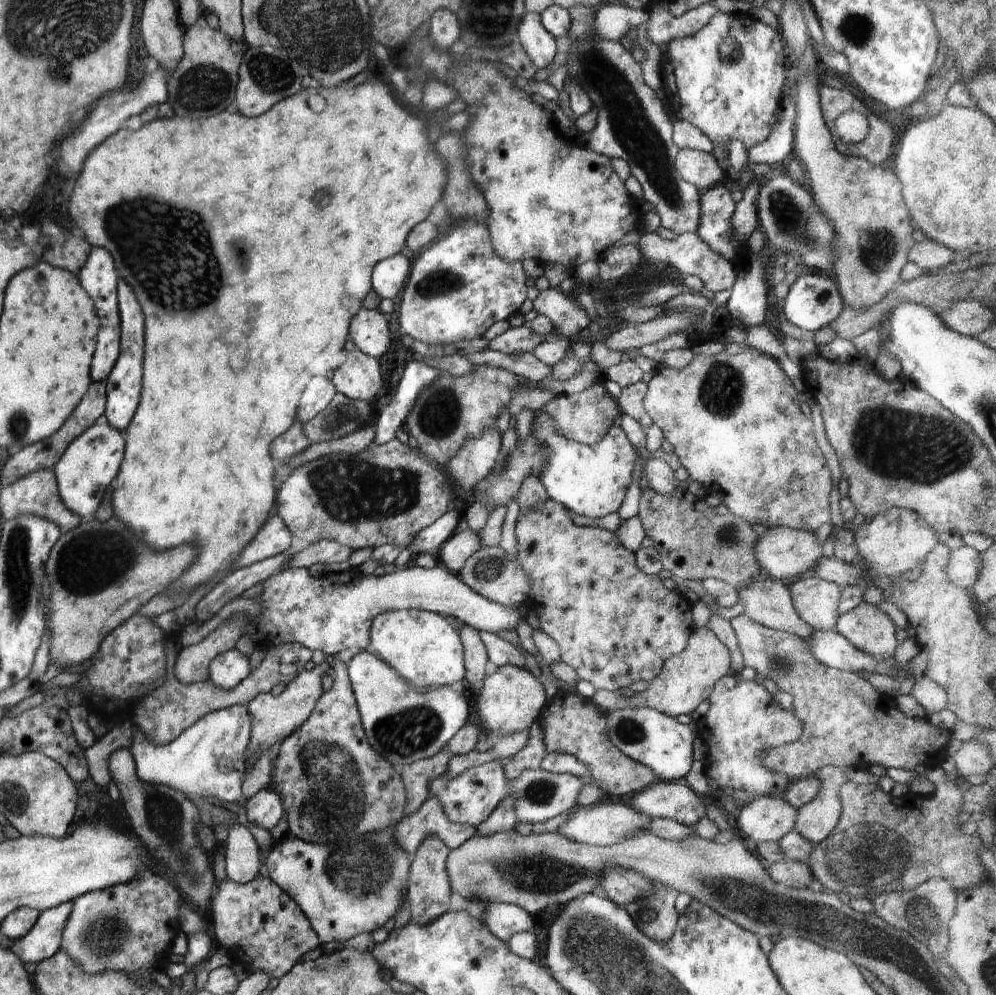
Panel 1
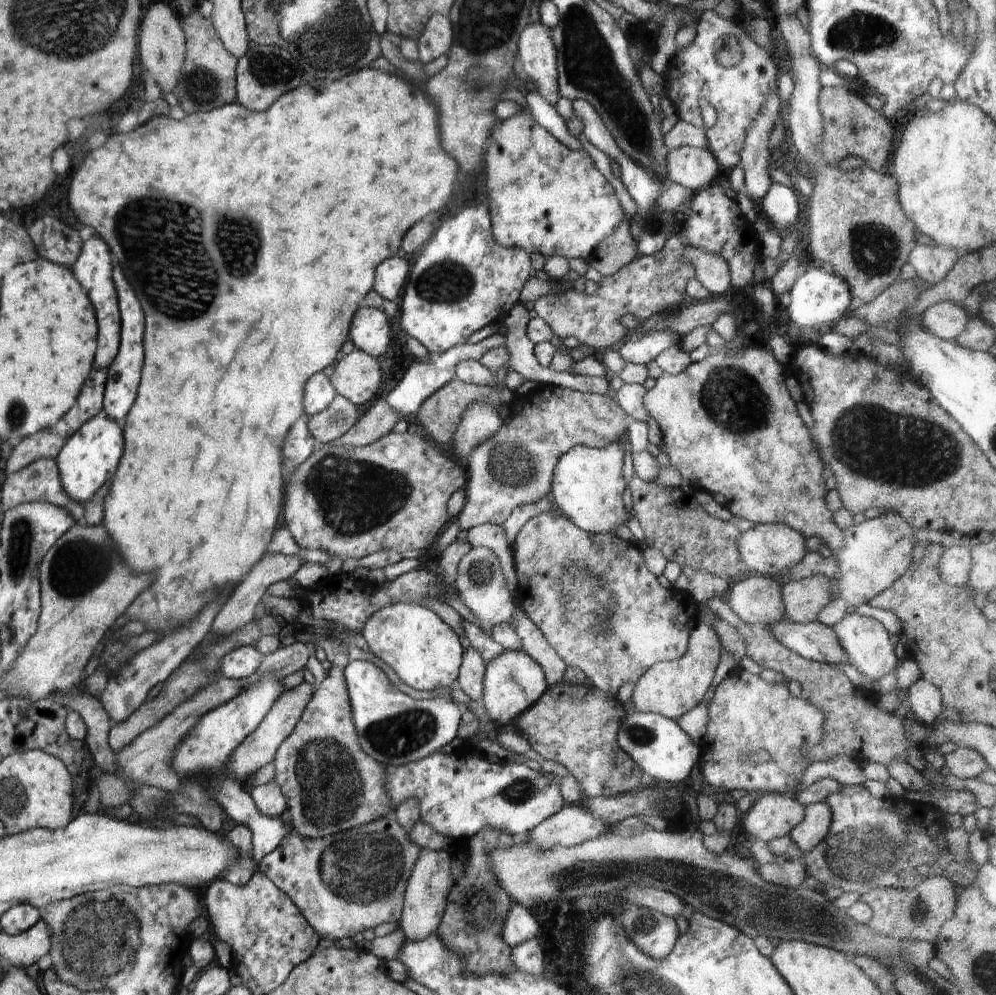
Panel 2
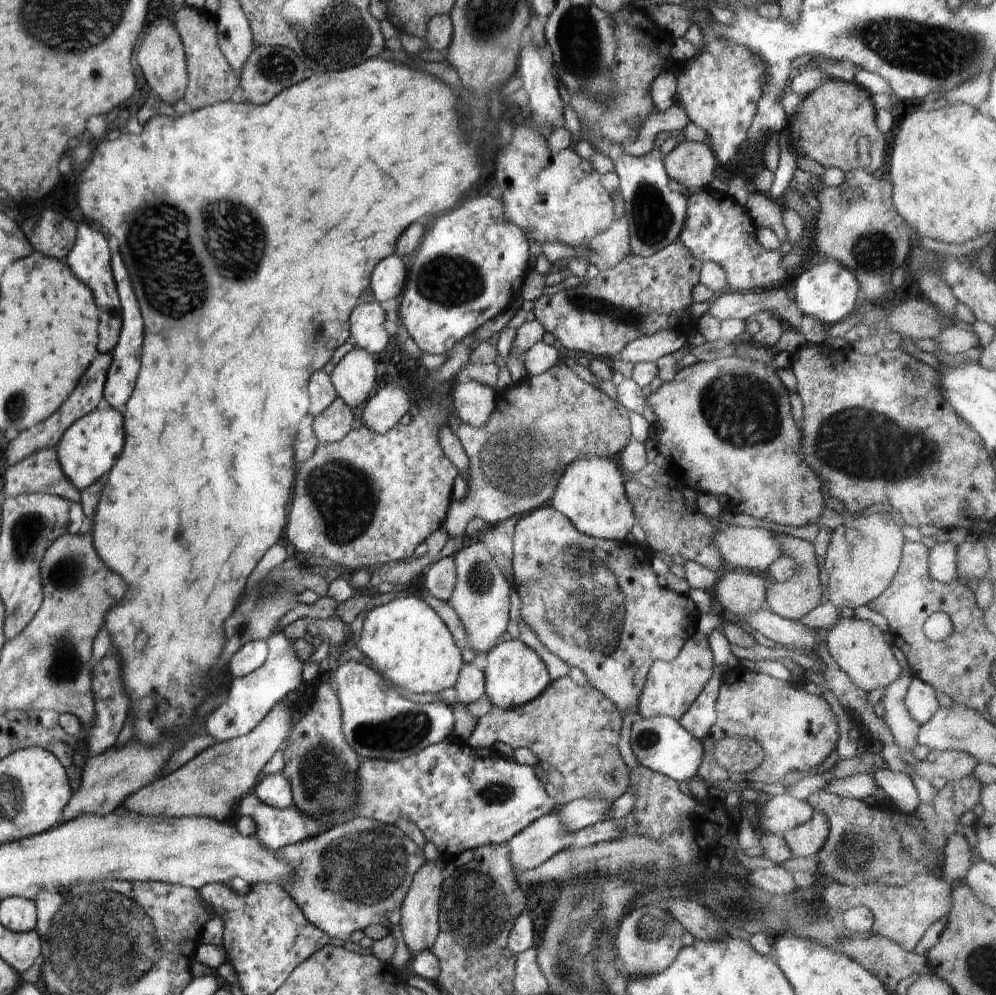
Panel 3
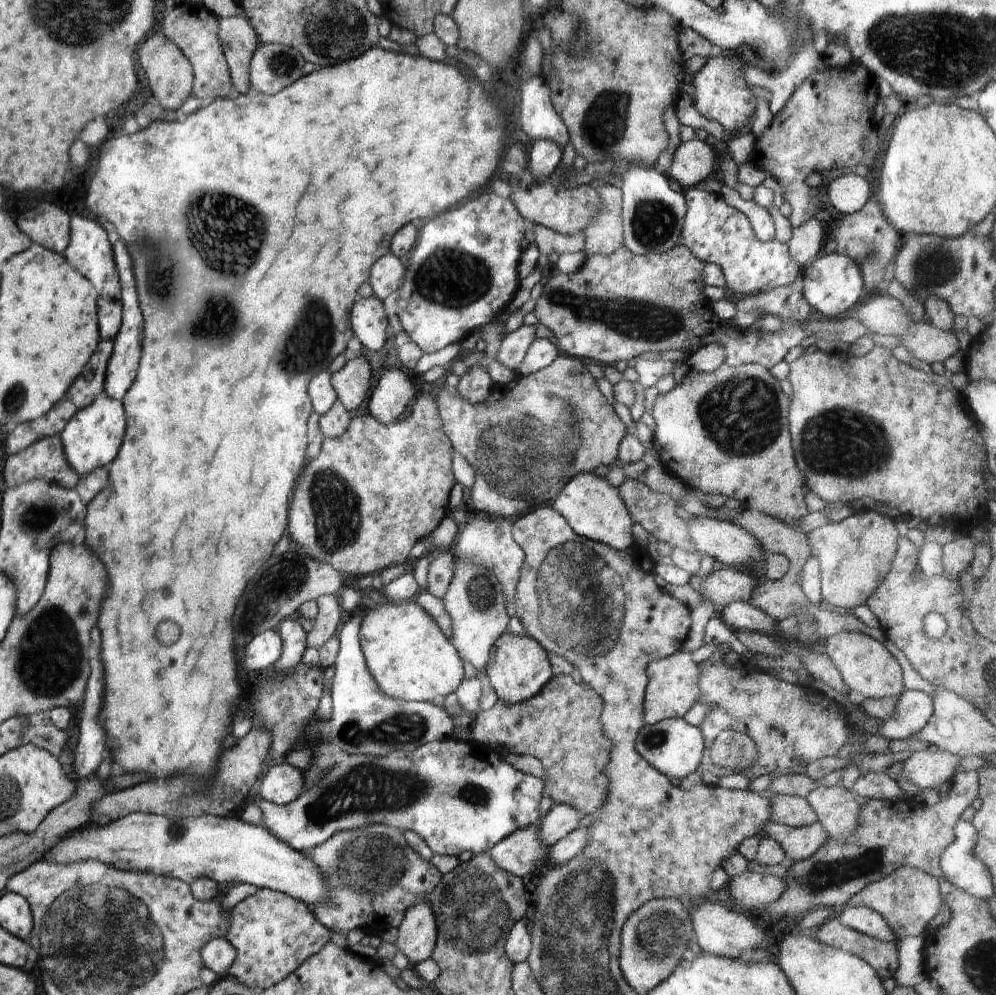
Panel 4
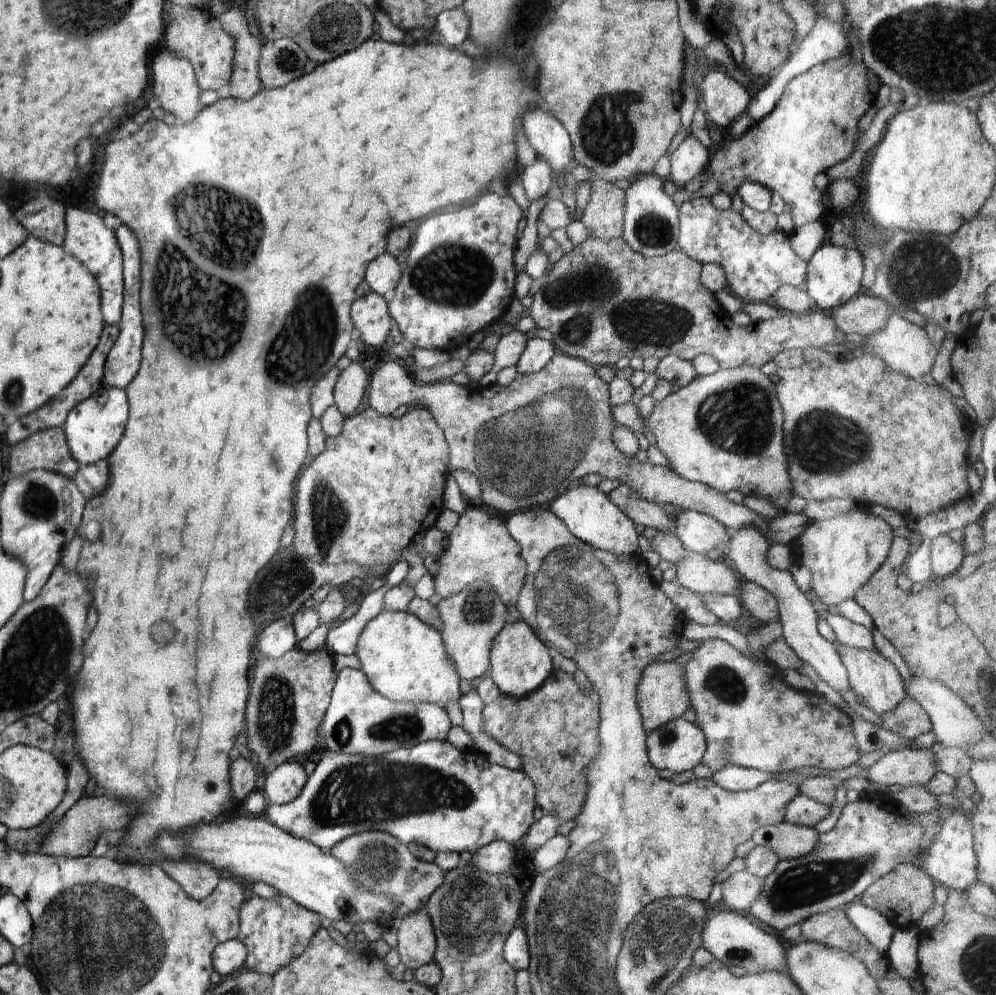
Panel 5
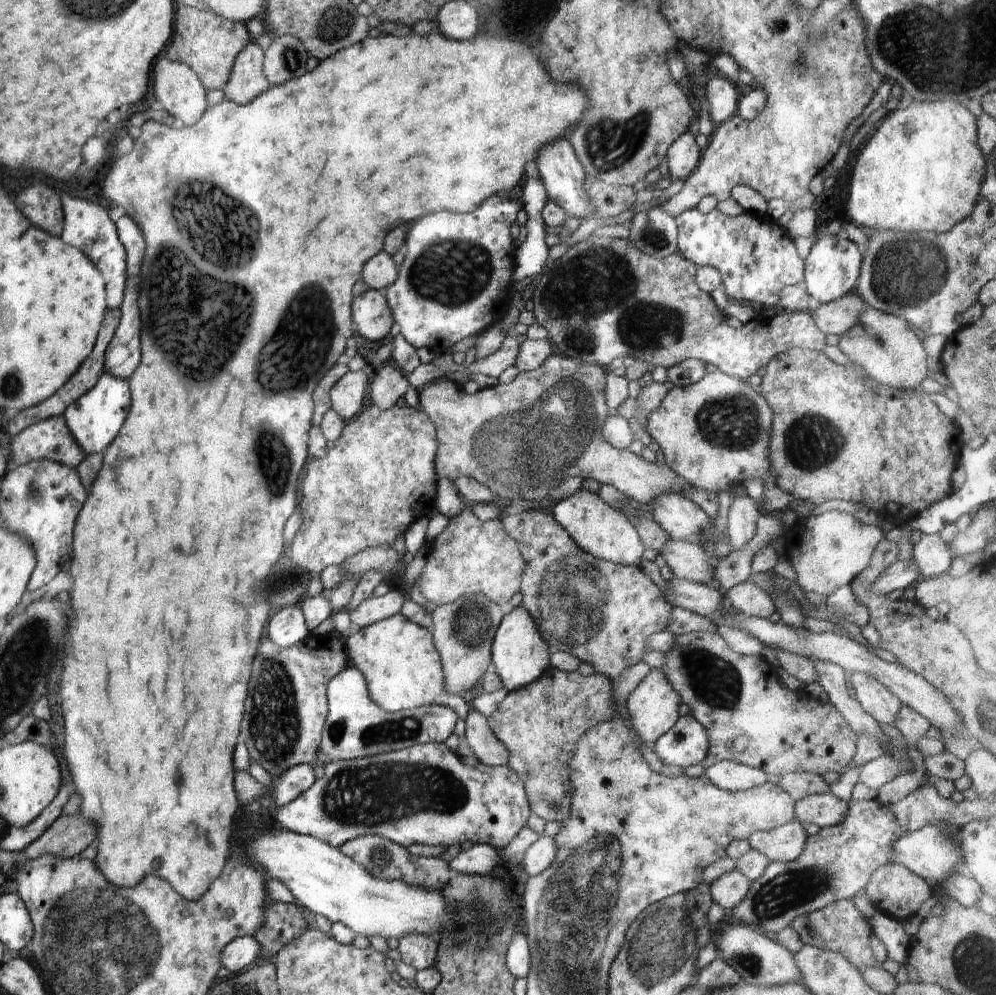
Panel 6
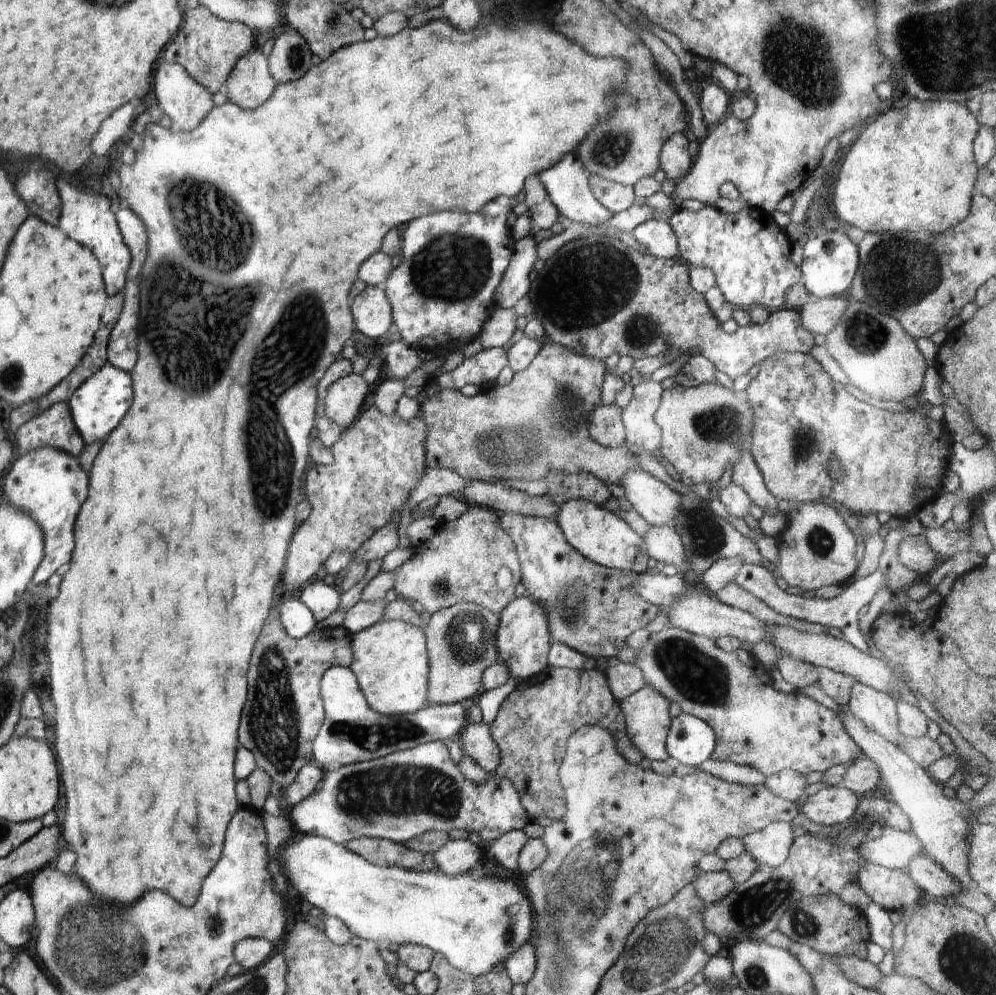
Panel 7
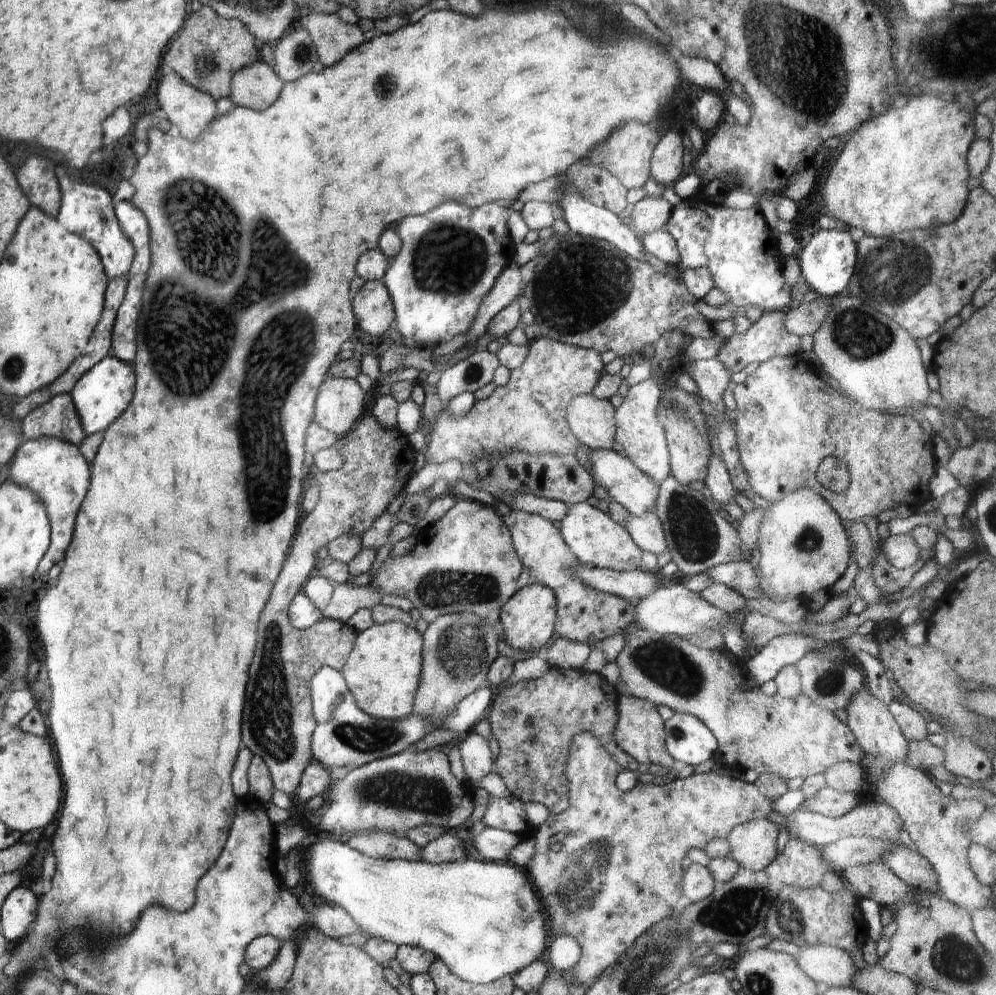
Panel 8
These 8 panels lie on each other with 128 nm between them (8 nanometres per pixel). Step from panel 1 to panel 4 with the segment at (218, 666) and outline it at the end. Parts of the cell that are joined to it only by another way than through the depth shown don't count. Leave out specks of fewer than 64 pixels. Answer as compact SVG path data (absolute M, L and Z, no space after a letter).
M265 630L257 633L248 644L246 644L246 658L242 658L242 666L248 672L258 672L264 668L270 669L278 660L282 652L282 639L275 630Z

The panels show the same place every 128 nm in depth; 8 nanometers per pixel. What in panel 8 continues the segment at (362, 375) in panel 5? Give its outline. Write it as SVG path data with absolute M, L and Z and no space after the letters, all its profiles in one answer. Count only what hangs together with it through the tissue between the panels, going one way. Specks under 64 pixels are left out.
M327 377L317 394L314 421L342 438L358 422L364 410L364 396L366 392L356 379Z

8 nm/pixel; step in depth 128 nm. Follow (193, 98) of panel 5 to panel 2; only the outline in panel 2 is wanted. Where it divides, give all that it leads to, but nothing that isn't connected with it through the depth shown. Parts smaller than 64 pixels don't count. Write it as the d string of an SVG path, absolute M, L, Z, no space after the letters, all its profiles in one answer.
M158 1L150 5L139 30L139 46L140 58L147 68L146 72L151 72L162 92L168 93L168 90L176 86L181 73L185 59L185 34L179 15L176 15L167 3Z

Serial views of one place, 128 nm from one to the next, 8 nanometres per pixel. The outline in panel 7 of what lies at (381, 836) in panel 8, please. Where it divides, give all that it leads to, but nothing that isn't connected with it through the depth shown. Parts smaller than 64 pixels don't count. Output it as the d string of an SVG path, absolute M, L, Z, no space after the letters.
M360 837L347 842L345 847L379 867L397 866L411 871L439 870L432 853L419 853L405 844L388 839Z

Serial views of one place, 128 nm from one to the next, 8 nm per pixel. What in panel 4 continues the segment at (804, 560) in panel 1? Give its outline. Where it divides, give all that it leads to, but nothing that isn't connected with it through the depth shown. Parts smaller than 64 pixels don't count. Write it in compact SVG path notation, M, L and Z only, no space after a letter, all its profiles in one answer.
M698 516L690 520L689 531L696 550L714 557L721 566L754 564L765 556L759 540L730 520Z

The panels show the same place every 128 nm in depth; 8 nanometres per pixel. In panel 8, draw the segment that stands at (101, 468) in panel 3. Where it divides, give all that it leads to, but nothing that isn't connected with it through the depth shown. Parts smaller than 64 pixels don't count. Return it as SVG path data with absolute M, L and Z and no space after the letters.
M110 354L104 360L87 370L74 385L69 394L76 404L81 425L85 433L93 435L105 430L128 408L136 386L136 373L133 365L122 362Z

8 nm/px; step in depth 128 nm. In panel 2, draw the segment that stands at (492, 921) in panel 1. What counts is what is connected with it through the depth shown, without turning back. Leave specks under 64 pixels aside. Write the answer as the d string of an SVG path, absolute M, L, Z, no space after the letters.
M512 903L503 922L502 938L513 947L525 940L530 940L538 934L538 922L530 913L530 909L520 903Z

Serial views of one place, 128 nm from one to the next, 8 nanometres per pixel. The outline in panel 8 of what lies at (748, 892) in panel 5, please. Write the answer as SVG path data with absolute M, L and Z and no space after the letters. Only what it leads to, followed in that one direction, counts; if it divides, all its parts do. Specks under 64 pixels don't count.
M693 863L690 868L685 868L682 877L683 895L691 903L704 901L711 896L718 886L713 874L708 867Z

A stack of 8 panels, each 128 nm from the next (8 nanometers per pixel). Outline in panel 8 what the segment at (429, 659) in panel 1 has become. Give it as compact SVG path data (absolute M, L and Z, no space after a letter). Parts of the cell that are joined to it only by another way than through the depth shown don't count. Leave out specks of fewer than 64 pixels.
M403 622L374 623L357 633L354 648L340 669L359 708L390 721L409 717L420 684L422 649L423 635Z

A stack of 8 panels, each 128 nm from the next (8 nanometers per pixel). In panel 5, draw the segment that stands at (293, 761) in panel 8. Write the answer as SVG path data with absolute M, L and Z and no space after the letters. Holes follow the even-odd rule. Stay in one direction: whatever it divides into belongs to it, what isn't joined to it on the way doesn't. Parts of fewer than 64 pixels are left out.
M416 406L410 412L406 412L401 418L392 418L378 414L374 409L357 411L354 415L345 417L342 432L335 437L327 437L326 448L316 458L311 458L304 466L304 474L298 480L296 490L296 512L294 512L294 536L292 546L300 556L310 559L321 565L339 565L340 563L356 563L363 567L380 565L392 567L402 560L402 550L408 548L417 534L424 535L428 529L435 526L438 517L444 510L443 490L446 477L449 472L449 448L444 433L435 421L429 408ZM296 646L280 658L264 658L254 670L246 708L246 728L242 734L248 734L246 745L266 769L276 768L283 762L301 761L315 750L317 730L337 679L335 654L328 653L326 647L304 653Z

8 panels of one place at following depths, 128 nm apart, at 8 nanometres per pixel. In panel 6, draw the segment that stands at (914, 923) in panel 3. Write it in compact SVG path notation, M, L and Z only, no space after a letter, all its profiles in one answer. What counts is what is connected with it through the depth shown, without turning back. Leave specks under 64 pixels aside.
M894 862L886 866L879 866L874 871L873 877L866 885L864 894L873 902L873 906L878 912L888 918L904 922L910 919L912 914L918 914L922 902L932 897L933 892L921 876L914 874L903 864Z

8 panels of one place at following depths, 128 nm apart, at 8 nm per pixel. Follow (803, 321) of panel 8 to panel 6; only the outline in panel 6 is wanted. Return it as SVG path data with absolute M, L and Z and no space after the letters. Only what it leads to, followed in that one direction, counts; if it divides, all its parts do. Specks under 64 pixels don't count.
M853 291L828 304L820 304L811 315L824 334L840 337L856 325L865 308L863 299Z

